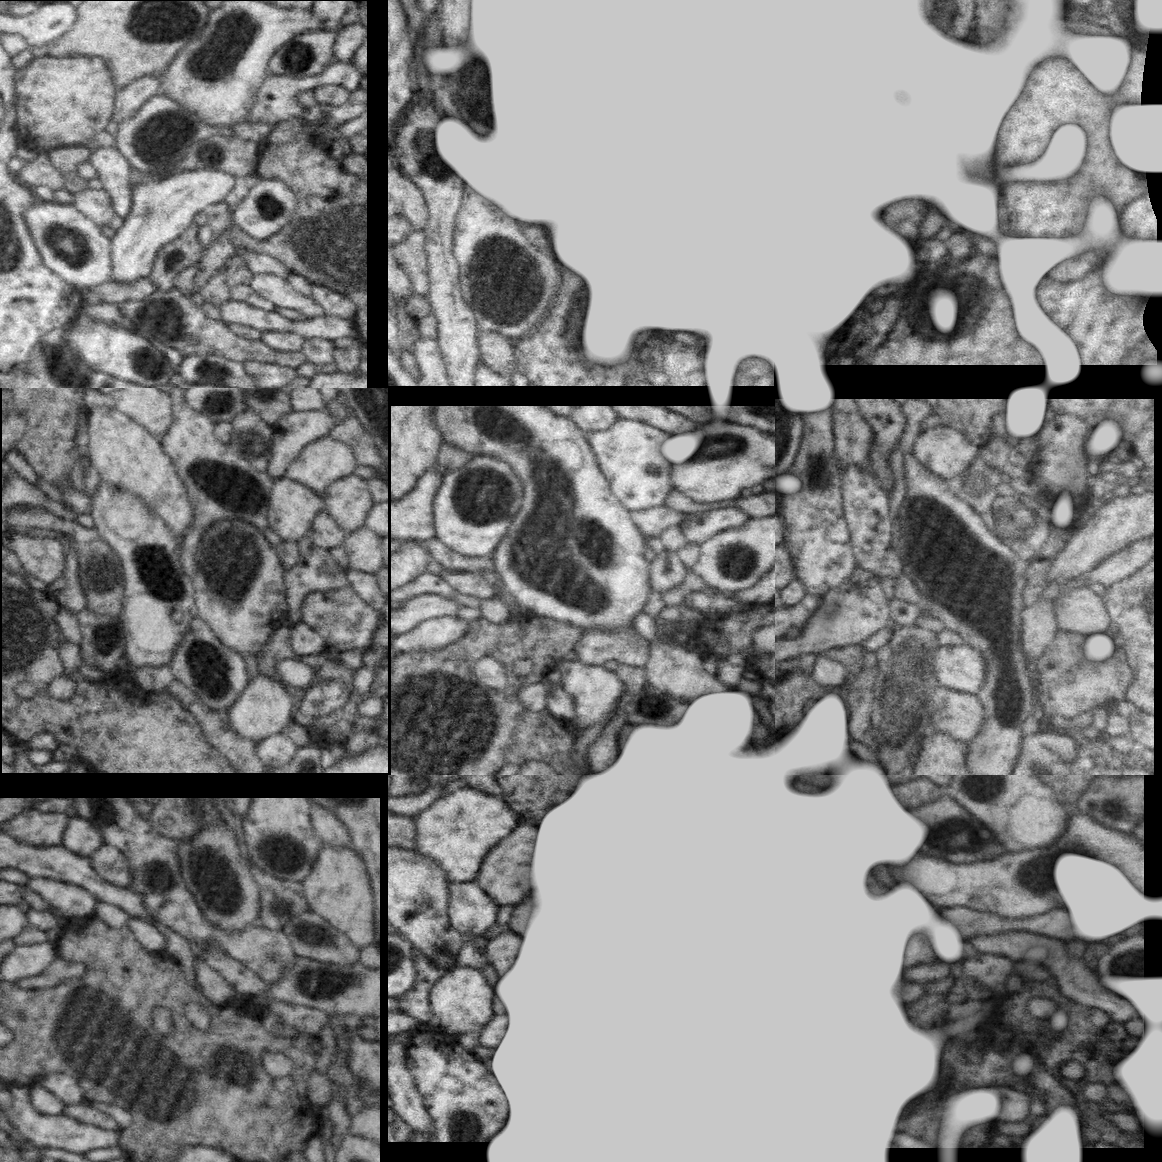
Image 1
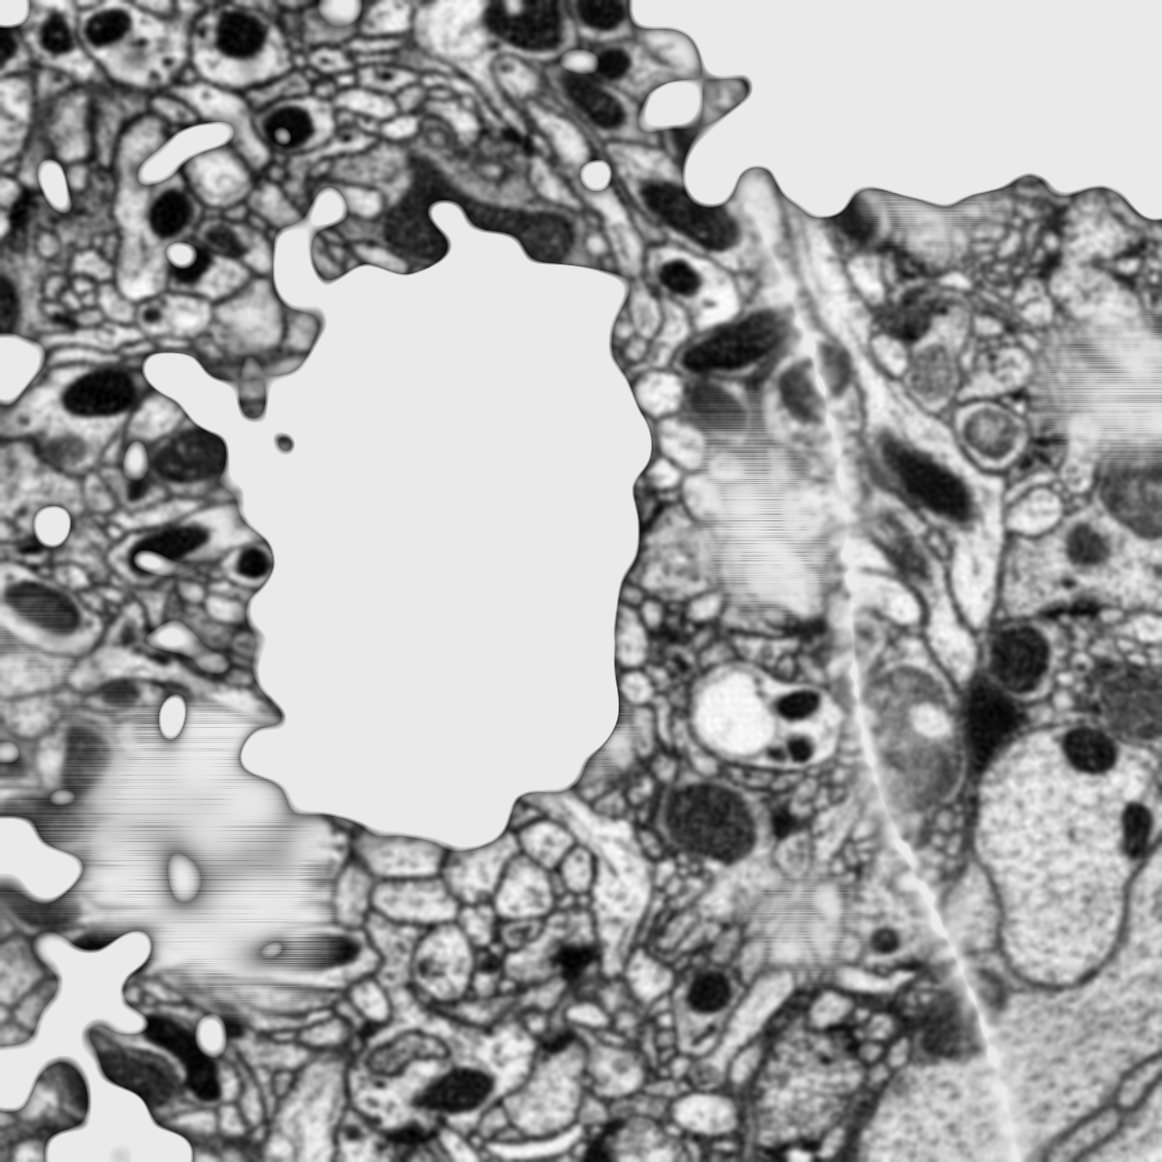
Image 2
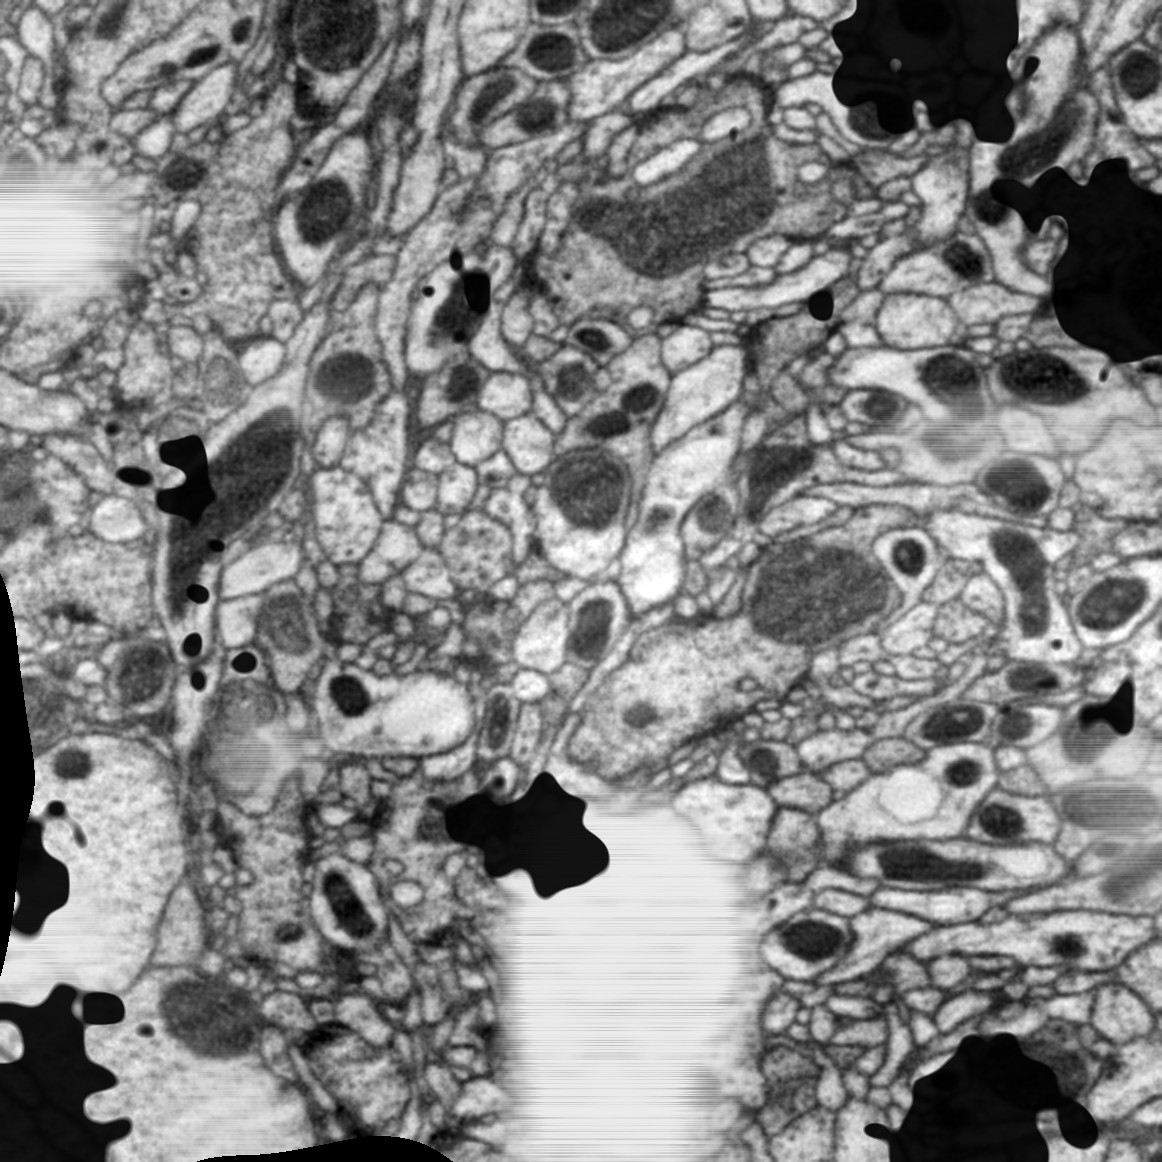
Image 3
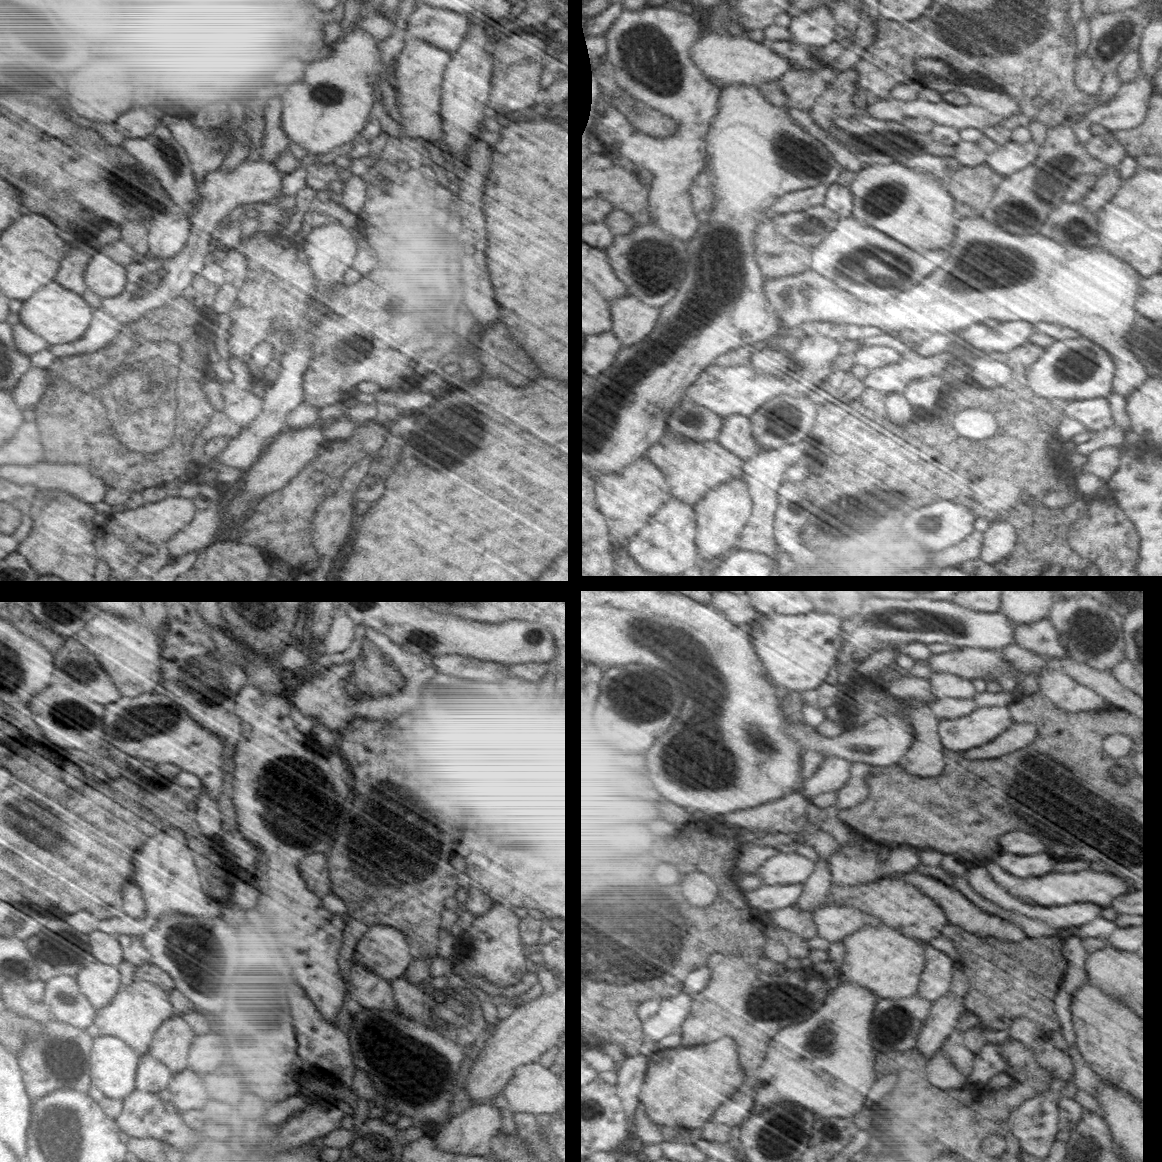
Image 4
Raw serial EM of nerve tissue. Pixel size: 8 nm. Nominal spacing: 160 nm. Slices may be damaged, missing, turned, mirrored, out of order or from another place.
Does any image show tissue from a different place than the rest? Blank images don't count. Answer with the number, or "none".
none

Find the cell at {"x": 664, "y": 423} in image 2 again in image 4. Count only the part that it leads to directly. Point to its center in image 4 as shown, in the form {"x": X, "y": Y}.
{"x": 171, "y": 1041}

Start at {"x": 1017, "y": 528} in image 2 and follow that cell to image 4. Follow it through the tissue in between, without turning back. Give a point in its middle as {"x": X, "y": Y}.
{"x": 535, "y": 1089}

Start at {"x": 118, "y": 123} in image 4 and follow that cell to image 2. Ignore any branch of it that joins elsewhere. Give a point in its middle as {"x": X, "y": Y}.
{"x": 634, "y": 686}

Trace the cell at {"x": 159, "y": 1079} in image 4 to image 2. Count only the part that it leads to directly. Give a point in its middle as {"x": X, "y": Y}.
{"x": 662, "y": 475}

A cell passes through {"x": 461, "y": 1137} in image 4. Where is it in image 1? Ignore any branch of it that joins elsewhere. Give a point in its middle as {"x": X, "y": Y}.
{"x": 1040, "y": 627}

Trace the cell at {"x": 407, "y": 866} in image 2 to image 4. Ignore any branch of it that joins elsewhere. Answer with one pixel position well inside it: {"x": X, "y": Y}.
{"x": 1137, "y": 225}

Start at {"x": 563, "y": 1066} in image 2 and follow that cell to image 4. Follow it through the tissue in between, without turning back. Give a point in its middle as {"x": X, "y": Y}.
{"x": 62, "y": 543}

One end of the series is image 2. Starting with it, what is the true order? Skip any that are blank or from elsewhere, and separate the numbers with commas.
2, 3, 1, 4

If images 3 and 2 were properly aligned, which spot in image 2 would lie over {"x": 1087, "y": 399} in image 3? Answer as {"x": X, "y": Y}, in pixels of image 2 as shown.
{"x": 76, "y": 408}

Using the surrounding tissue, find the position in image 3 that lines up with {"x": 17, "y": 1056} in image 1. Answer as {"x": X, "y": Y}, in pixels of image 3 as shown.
{"x": 806, "y": 215}

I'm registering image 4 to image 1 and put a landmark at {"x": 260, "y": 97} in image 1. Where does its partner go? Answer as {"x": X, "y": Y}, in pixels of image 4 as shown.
{"x": 873, "y": 1069}

